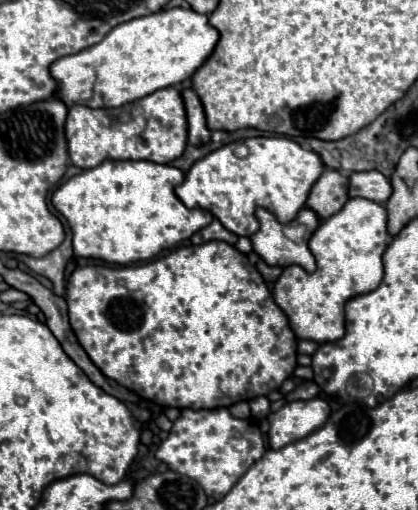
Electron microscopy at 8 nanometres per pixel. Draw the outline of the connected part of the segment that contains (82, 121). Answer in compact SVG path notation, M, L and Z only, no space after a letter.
M171 86L157 90L137 102L119 108L89 108L75 104L69 108L65 124L69 158L77 168L99 166L107 158L147 158L151 162L173 162L187 144L187 116L181 90Z

